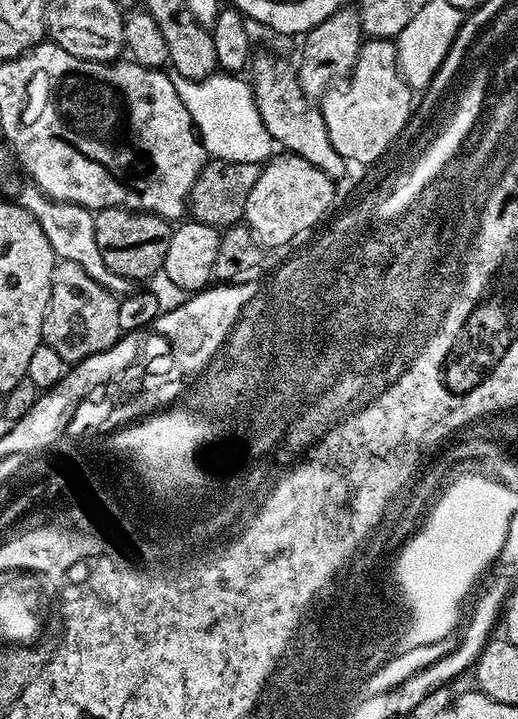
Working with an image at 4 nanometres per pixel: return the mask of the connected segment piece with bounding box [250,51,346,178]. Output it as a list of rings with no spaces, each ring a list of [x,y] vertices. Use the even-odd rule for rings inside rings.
[[[257,51],[250,61],[251,72],[250,83],[256,94],[258,114],[262,114],[262,122],[272,135],[273,141],[279,147],[281,144],[281,149],[306,158],[306,162],[310,162],[312,166],[318,166],[322,174],[330,174],[335,178],[343,177],[346,162],[330,142],[324,115],[302,90],[293,61],[283,60],[272,52]]]

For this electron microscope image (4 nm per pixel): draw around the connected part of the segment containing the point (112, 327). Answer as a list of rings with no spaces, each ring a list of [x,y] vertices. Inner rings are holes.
[[[57,259],[52,271],[52,293],[48,309],[42,322],[43,343],[55,350],[59,356],[74,365],[82,358],[90,358],[90,354],[98,354],[98,350],[106,350],[114,346],[121,338],[118,326],[118,306],[120,300],[113,293],[106,291],[82,266],[69,260]]]

